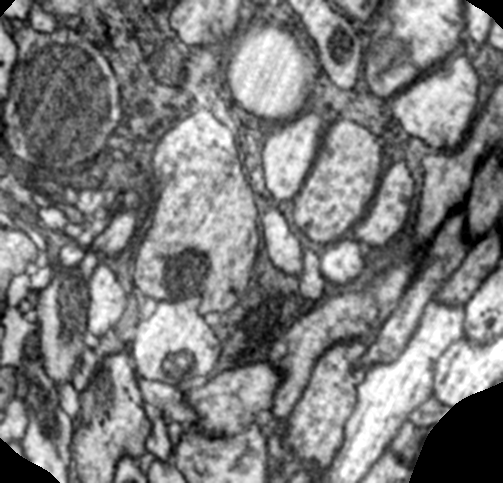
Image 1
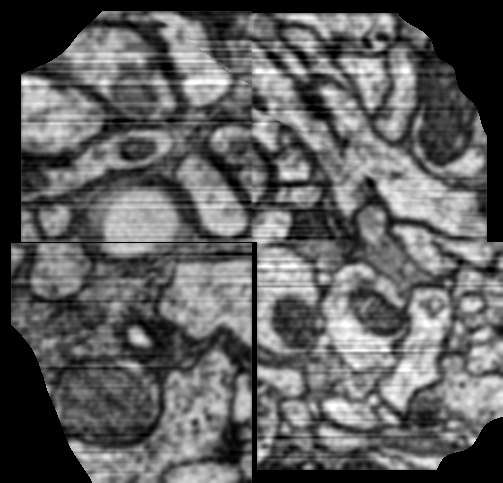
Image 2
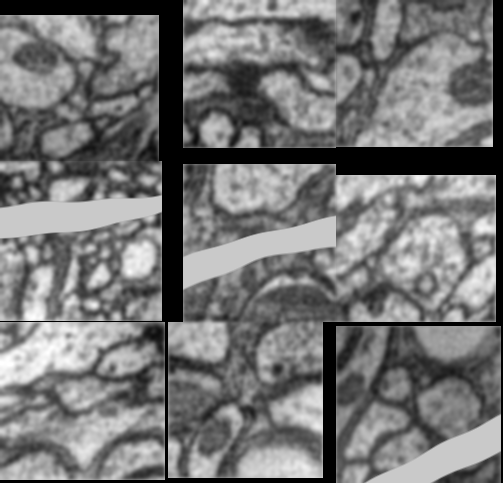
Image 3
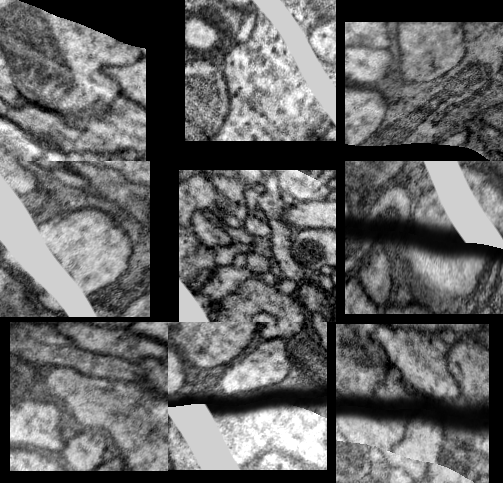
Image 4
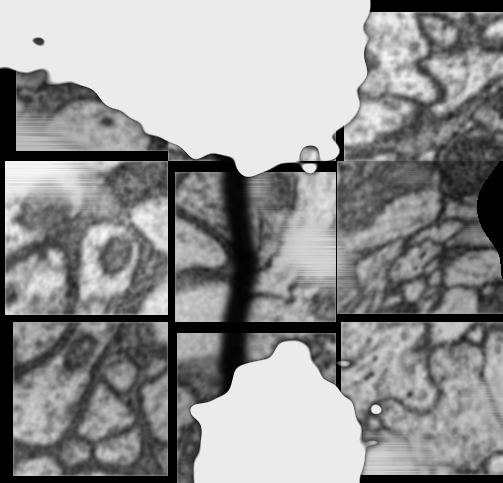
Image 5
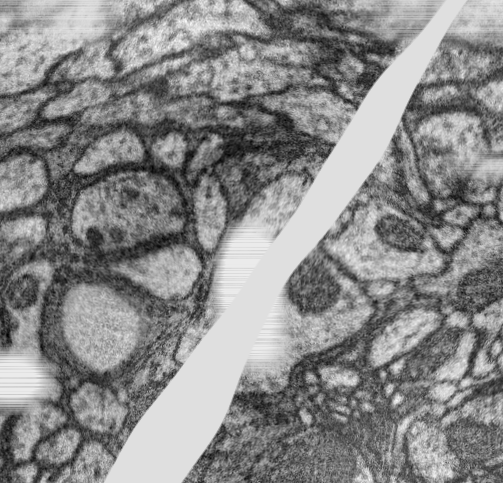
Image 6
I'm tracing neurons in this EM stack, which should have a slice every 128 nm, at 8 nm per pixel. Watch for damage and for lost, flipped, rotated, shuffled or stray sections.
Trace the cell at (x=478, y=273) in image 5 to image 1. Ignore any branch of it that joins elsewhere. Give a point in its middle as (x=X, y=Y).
(x=225, y=404)

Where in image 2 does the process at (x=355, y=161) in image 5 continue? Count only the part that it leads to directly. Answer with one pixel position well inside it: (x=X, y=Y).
(x=372, y=222)

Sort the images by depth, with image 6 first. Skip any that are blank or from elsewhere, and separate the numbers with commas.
6, 1, 3, 2, 4, 5

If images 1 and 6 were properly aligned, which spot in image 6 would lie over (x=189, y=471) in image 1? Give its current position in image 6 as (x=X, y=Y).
(x=469, y=167)

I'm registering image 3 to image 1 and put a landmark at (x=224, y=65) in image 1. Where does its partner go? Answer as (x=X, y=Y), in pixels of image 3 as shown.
(x=472, y=362)

